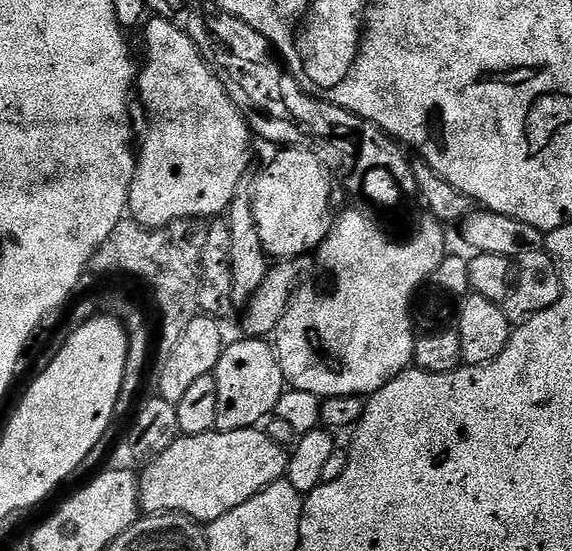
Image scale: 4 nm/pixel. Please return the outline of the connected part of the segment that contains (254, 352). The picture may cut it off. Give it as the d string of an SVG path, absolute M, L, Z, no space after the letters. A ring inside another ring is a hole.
M238 338L238 342L230 346L228 343L222 349L219 364L212 373L215 384L219 384L217 430L252 430L260 427L276 411L287 389L276 349L260 338Z

